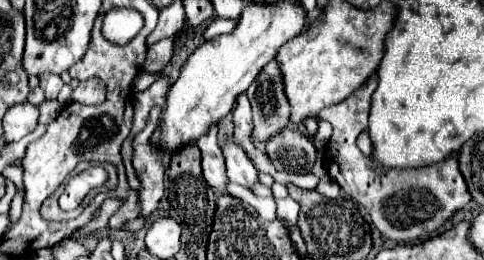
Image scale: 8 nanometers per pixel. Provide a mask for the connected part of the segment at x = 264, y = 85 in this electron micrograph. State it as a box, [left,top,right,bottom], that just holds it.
[247,61,289,143]

